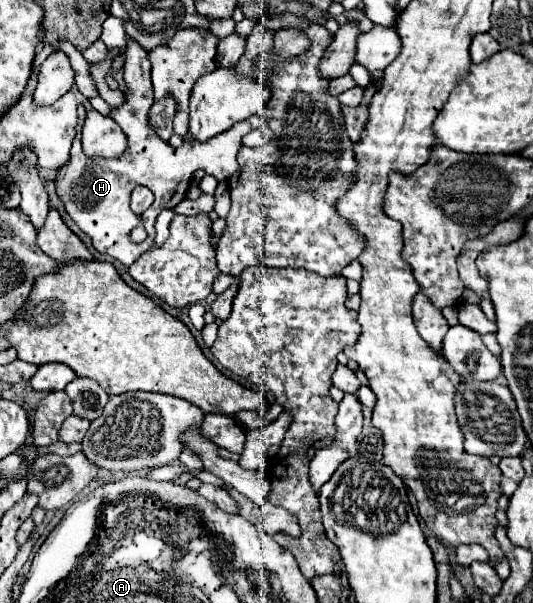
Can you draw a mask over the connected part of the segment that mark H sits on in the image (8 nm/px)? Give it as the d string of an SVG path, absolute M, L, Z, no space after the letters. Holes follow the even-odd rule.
M129 38L127 50L125 50L125 66L123 66L123 80L129 86L129 92L125 94L127 102L121 108L113 108L109 114L127 134L129 150L117 160L87 158L83 154L81 143L85 108L83 105L79 105L71 160L67 166L57 170L57 178L55 178L55 188L57 188L59 198L65 204L65 210L77 222L77 226L93 240L95 250L119 260L125 266L131 266L145 250L151 248L151 244L155 240L157 216L161 214L161 210L173 208L185 198L185 194L191 186L191 180L193 180L193 172L201 168L207 174L215 176L219 182L225 182L227 178L231 178L237 170L235 156L241 148L241 138L265 122L261 114L255 114L255 116L235 124L231 130L219 134L217 138L211 138L207 142L197 142L193 138L187 138L183 142L183 146L173 148L169 142L163 142L155 134L155 128L149 124L149 118L147 118L147 114L153 106L153 86L151 86L149 72L151 72L151 62L147 58L147 52L137 42L131 42L131 38ZM139 184L147 186L155 194L155 202L143 214L135 214L129 208L129 196L131 196L133 188ZM139 224L147 230L147 240L141 244L133 244L129 240L129 232Z

